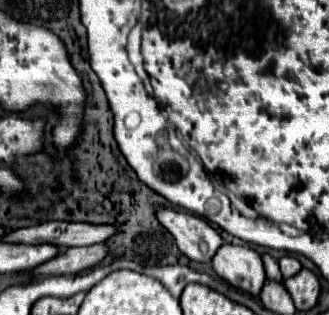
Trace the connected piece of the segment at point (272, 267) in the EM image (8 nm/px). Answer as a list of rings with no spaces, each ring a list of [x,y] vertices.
[[[264,253],[262,255],[262,263],[264,263],[264,269],[266,269],[266,275],[268,275],[268,279],[276,279],[276,281],[284,281],[282,279],[282,275],[280,275],[280,269],[278,269],[278,263],[268,255],[268,253]]]

